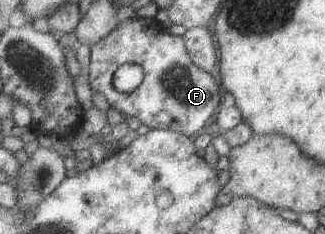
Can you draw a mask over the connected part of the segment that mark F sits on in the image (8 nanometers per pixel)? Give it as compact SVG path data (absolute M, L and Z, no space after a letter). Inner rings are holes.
M154 18L128 19L122 23L104 41L96 43L91 48L90 65L88 67L89 82L93 92L105 94L111 107L129 117L138 118L150 130L173 130L183 135L196 137L207 131L208 124L222 97L220 87L212 73L198 67L192 60L191 53L182 36L172 35ZM126 63L138 63L144 69L144 82L131 93L123 93L115 87L115 75Z

